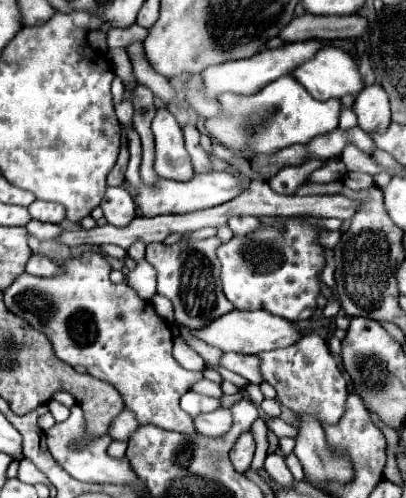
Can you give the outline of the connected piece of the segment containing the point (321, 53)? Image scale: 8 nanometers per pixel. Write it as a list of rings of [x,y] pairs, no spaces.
[[[332,45],[318,49],[312,59],[292,71],[292,77],[298,79],[318,101],[358,95],[364,87],[354,59],[346,51]]]

